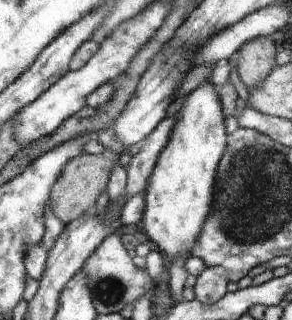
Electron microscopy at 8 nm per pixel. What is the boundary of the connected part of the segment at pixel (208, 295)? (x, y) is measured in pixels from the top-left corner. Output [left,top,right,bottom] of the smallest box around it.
[194,266,228,304]

